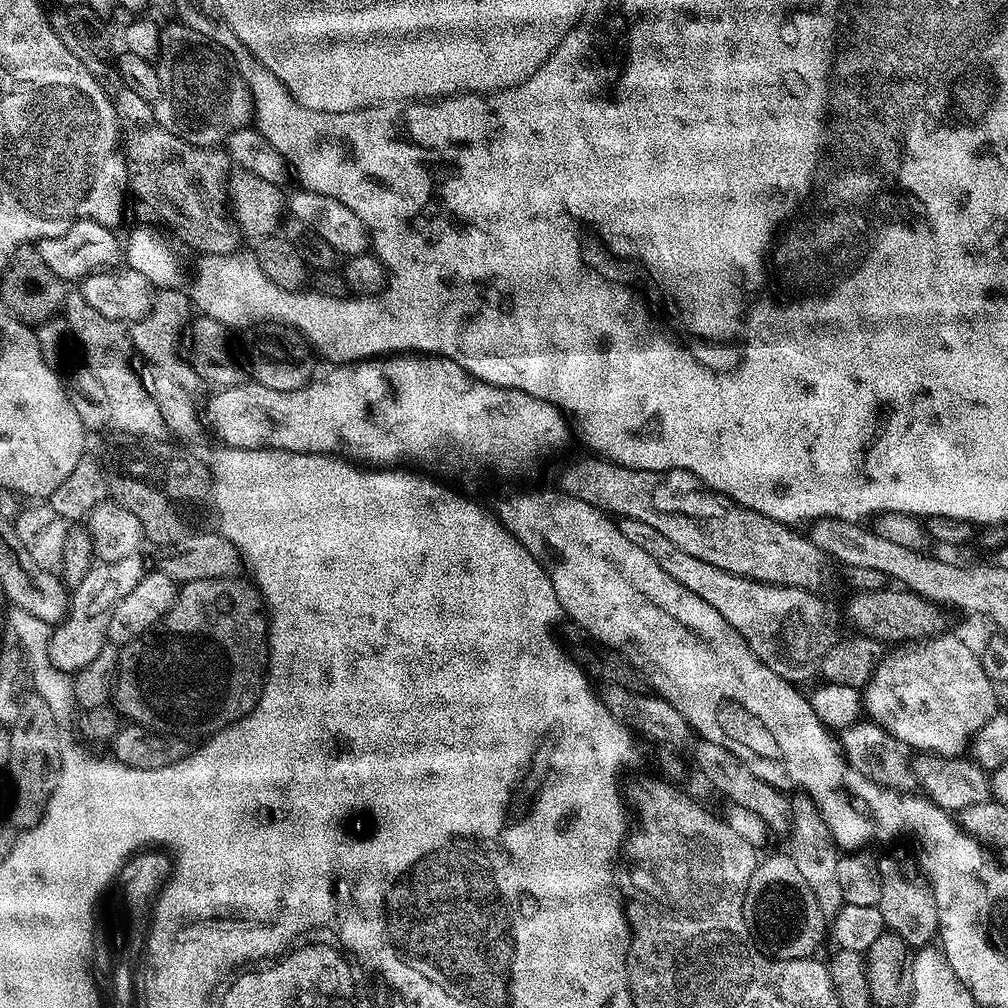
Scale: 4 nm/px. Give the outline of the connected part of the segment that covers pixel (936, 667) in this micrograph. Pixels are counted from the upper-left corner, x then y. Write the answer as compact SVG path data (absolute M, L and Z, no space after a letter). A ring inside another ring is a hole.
M941 634L929 639L923 646L912 646L908 656L897 660L881 659L876 673L868 681L862 692L863 711L878 727L884 728L894 739L902 742L920 754L963 757L969 751L974 734L992 720L998 710L996 704L997 685L986 678L979 655L964 640L956 636Z

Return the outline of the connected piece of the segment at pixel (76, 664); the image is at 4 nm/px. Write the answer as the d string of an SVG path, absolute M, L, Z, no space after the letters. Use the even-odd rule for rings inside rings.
M133 554L126 558L118 558L118 562L97 563L88 571L86 578L82 578L82 582L71 589L68 615L48 637L50 656L60 672L75 674L82 670L82 666L90 666L90 662L94 662L94 658L98 658L98 654L109 643L108 627L114 606L118 602L122 602L122 598L126 598L126 594L130 594L130 590L134 590L134 586L138 586L138 582L142 582L145 574L146 567L144 568L143 558L140 557L140 554Z

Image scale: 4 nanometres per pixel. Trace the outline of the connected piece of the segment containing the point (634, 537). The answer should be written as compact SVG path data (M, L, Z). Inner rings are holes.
M621 519L618 530L634 546L646 550L674 582L682 582L690 594L698 594L702 602L714 606L742 638L754 650L754 654L774 674L778 674L784 680L801 682L814 677L820 671L820 664L826 658L826 654L832 648L834 637L832 628L828 625L828 616L824 613L824 604L816 597L815 591L806 588L791 588L781 584L763 584L750 578L742 578L730 574L726 570L718 570L718 566L710 566L710 562L702 562L702 558L693 558L674 546L654 526L646 526L646 522Z

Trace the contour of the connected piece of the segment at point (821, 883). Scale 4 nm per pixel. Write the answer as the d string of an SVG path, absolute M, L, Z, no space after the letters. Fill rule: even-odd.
M812 798L795 801L792 804L792 819L790 821L790 837L792 836L792 849L790 855L794 866L802 874L806 886L814 890L814 898L818 898L818 906L826 918L834 917L844 905L842 886L838 882L838 862L841 853L838 851L836 840L832 836L832 829L821 815L820 808Z

